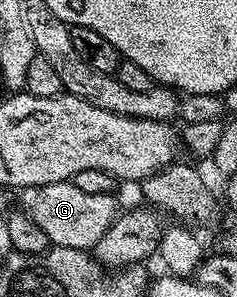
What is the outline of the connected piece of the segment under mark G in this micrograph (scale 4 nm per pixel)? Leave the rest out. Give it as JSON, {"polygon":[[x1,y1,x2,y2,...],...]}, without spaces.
{"polygon":[[71,180,46,185,39,188,33,195,35,197,32,208,30,208,30,214,36,221,36,225,39,225,44,233,48,234,50,243,57,247,91,250,118,215,118,208,116,209,115,196,113,194,90,194,81,192]]}

